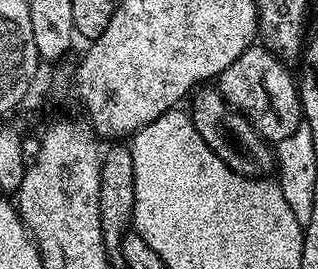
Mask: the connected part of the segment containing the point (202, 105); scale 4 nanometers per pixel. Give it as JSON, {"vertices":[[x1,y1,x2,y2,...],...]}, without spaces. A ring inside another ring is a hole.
{"vertices":[[198,88,192,94,192,101,191,116,195,131,203,135,207,147,211,147,211,151,215,151,215,155,219,155,219,159,223,159,227,167,244,177,265,177,274,172,275,153,270,142,255,131,255,127,243,114,228,105,216,88]]}

